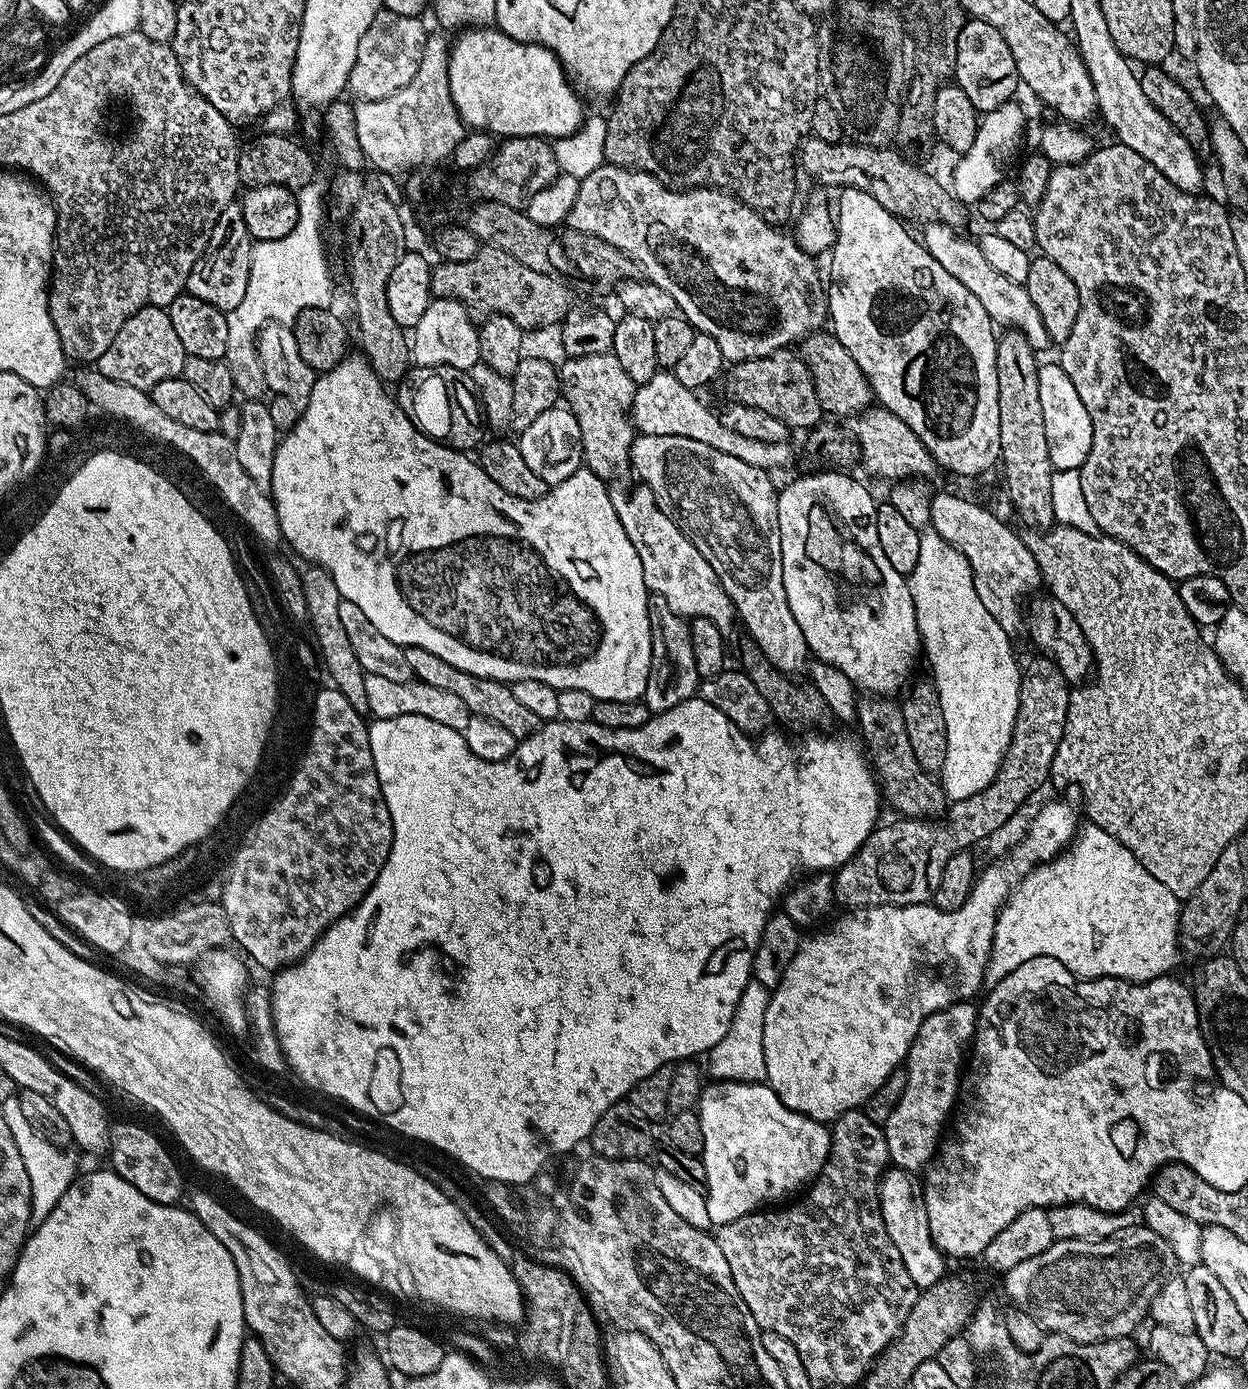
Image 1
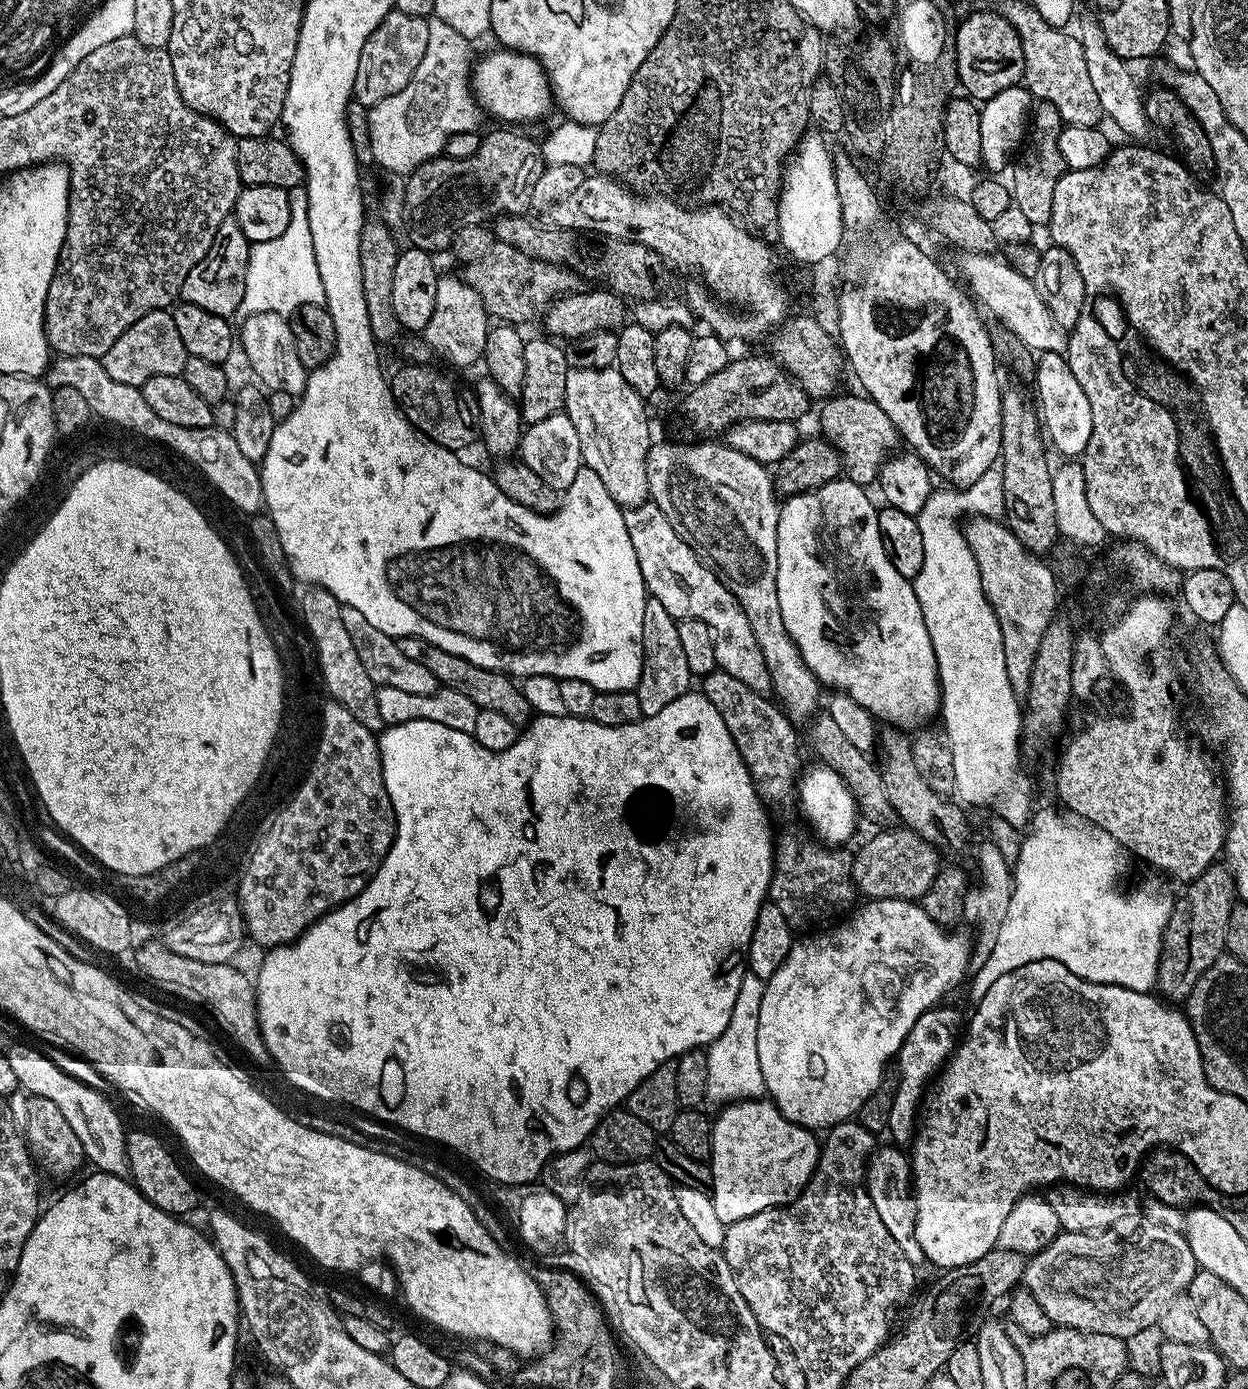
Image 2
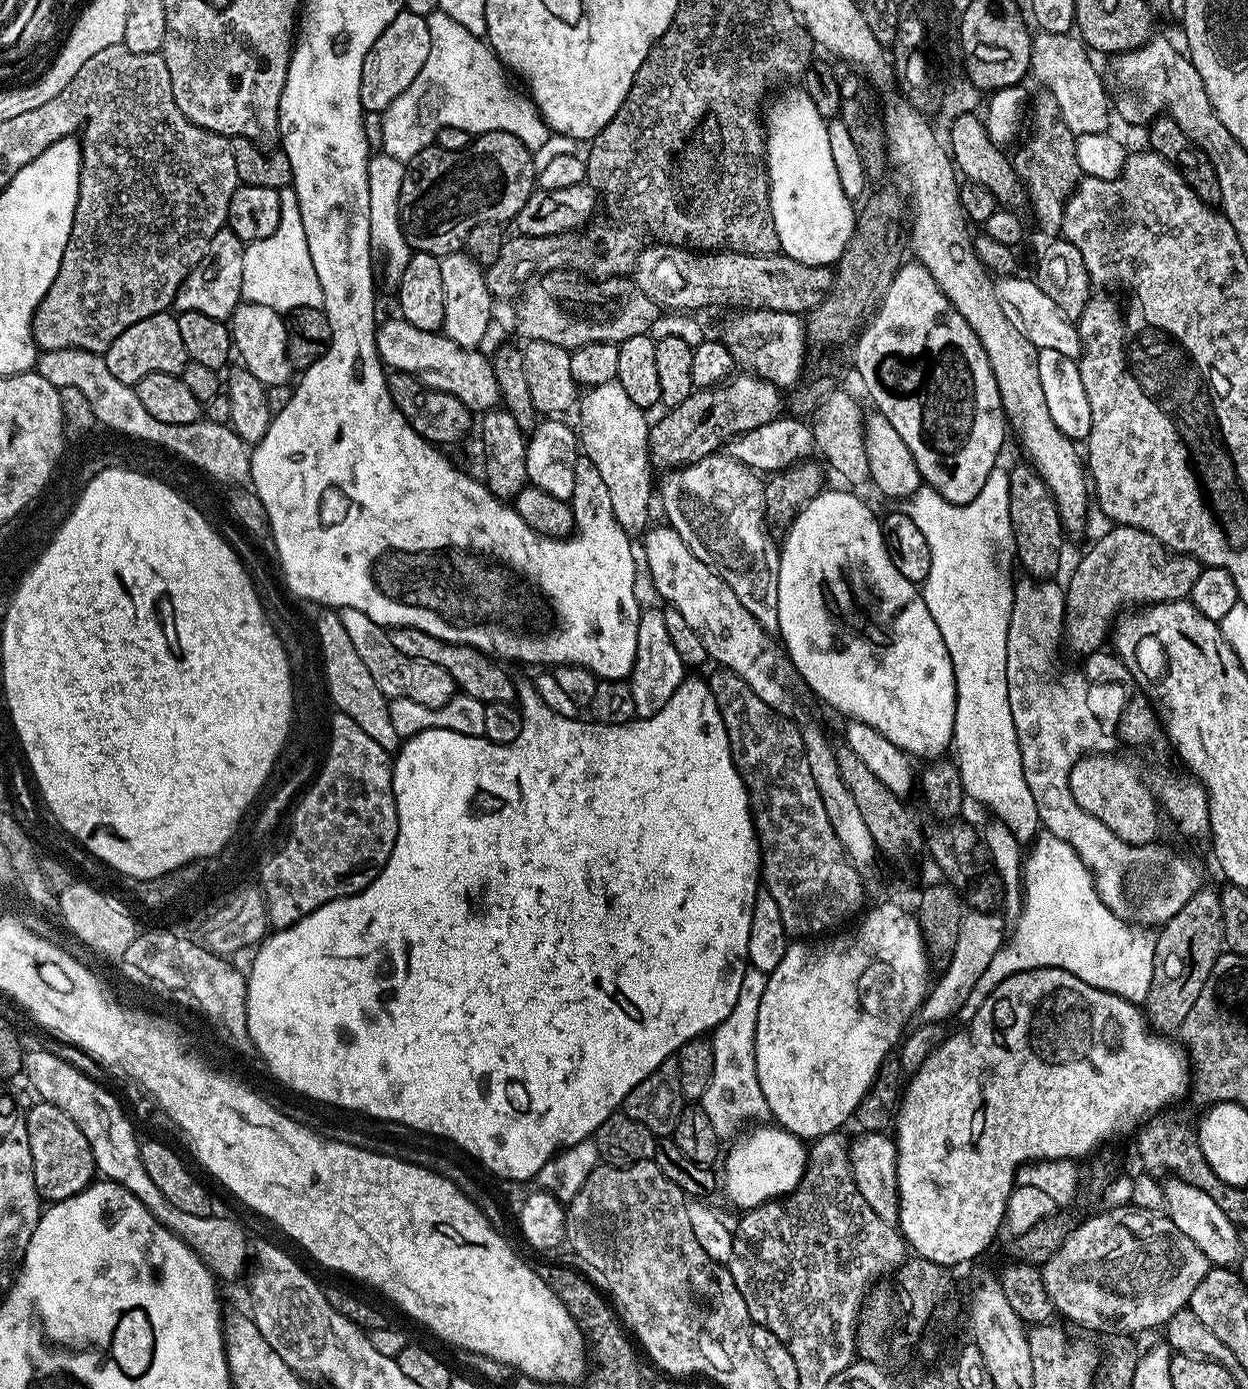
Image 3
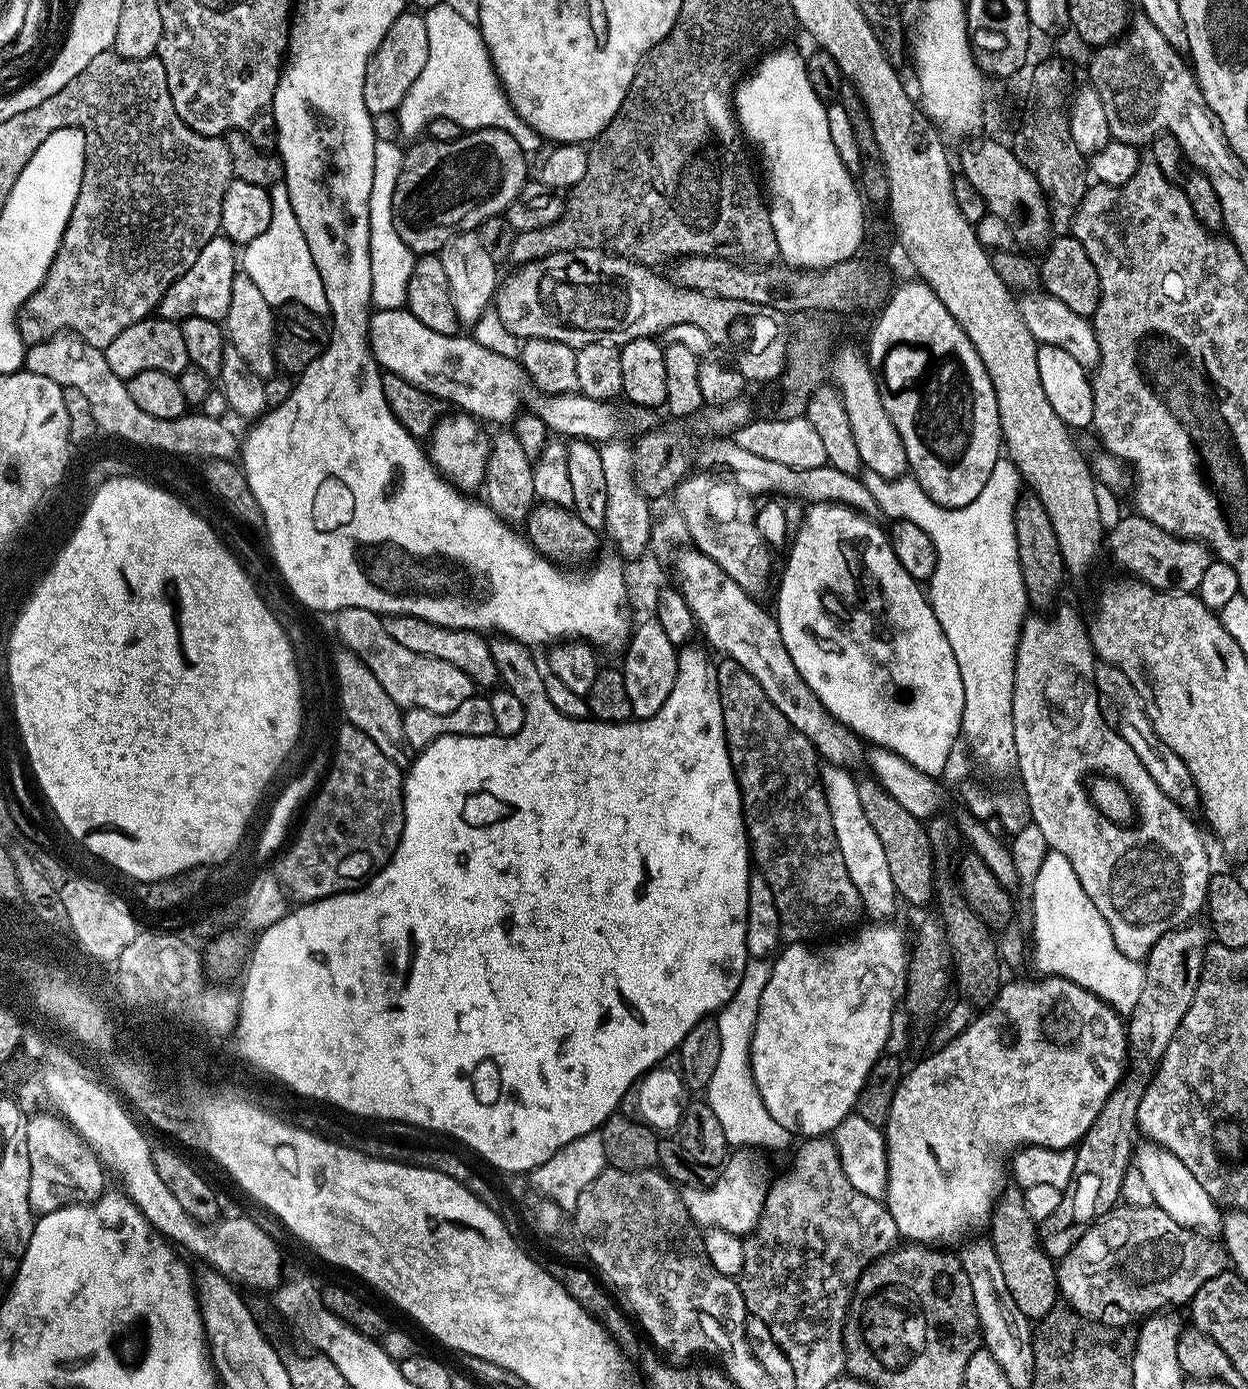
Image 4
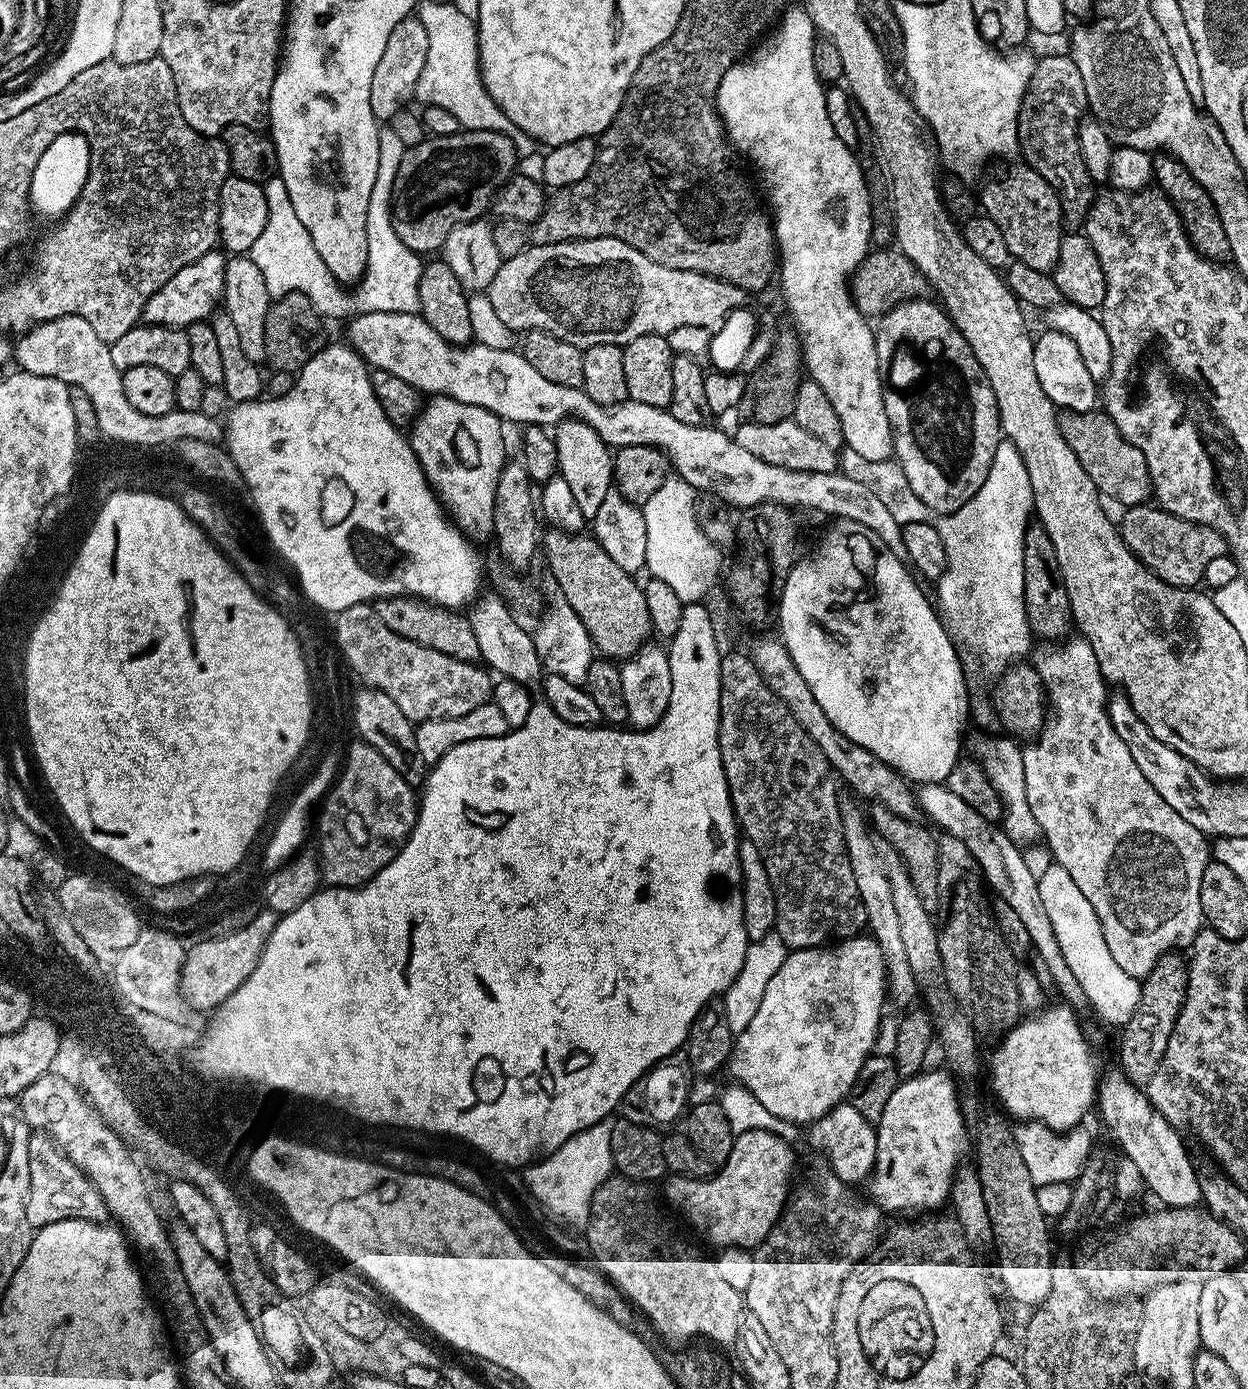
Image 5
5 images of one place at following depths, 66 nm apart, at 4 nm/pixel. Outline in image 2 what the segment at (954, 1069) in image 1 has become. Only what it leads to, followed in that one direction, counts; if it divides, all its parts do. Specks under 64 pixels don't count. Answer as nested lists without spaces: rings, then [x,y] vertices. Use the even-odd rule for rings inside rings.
[[[937,1006],[926,1010],[926,1014],[922,1014],[922,1018],[914,1022],[914,1026],[910,1026],[910,1034],[906,1034],[900,1047],[898,1053],[900,1081],[898,1090],[894,1094],[894,1106],[890,1106],[890,1122],[887,1130],[887,1135],[892,1136],[893,1145],[911,1145],[918,1131],[918,1117],[921,1115],[926,1093],[933,1081],[943,1072],[944,1065],[956,1051],[956,1045],[961,1039],[962,1029],[966,1024],[965,1017],[960,1017],[960,1012],[956,1008],[944,1007]]]

